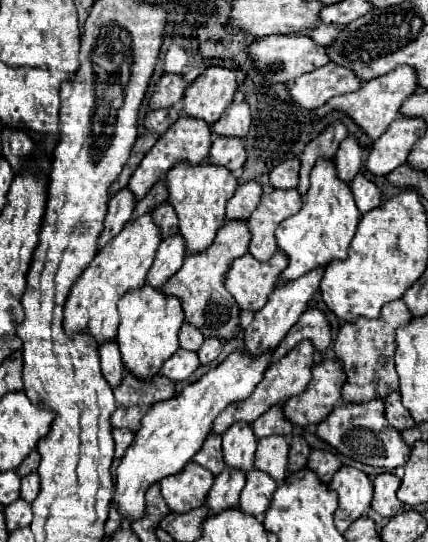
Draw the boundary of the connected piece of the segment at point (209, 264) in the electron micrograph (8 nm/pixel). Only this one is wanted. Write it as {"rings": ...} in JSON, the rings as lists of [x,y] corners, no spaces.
{"rings":[[[227,221],[213,241],[213,245],[201,253],[187,255],[183,267],[163,285],[165,295],[173,295],[181,301],[185,311],[185,321],[195,325],[203,337],[217,337],[219,341],[229,341],[239,333],[239,305],[233,295],[225,289],[225,275],[233,259],[247,253],[251,233],[245,221]]]}

